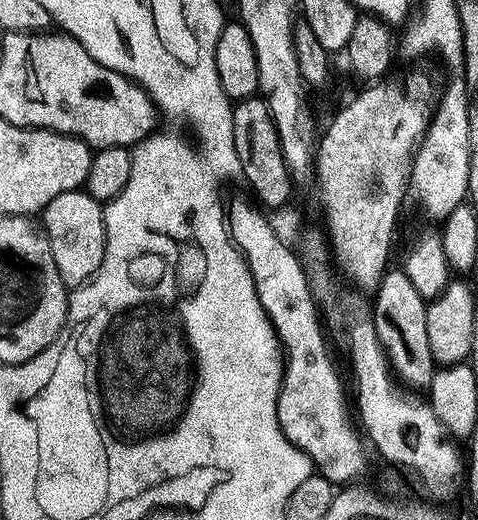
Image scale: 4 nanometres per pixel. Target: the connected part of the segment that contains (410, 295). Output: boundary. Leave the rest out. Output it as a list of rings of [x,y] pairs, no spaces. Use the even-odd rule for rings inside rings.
[[[392,269],[385,274],[374,299],[376,311],[372,315],[372,324],[376,327],[376,336],[395,378],[408,389],[431,388],[438,364],[430,349],[430,332],[426,325],[429,300],[424,299],[418,289],[414,289],[414,281],[410,281],[410,277],[402,269]]]

